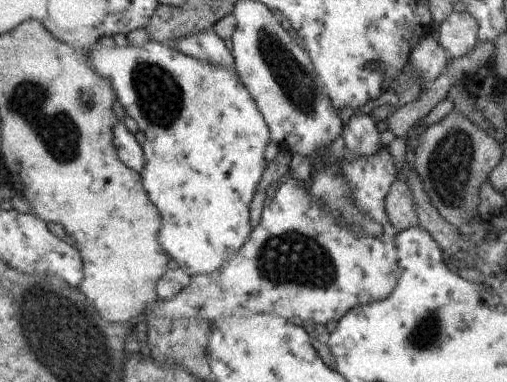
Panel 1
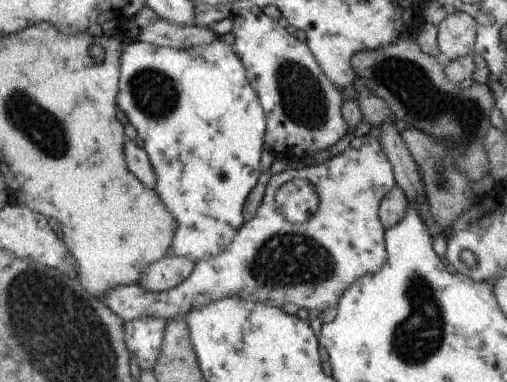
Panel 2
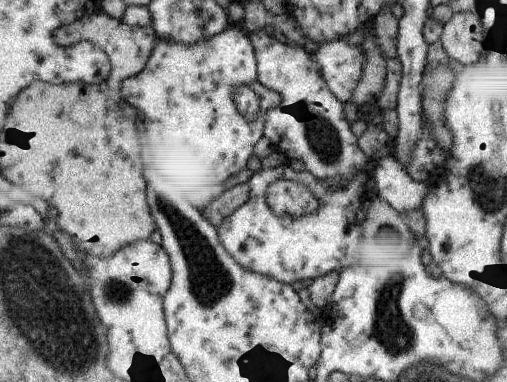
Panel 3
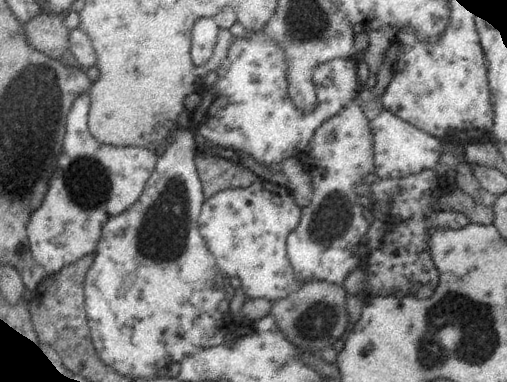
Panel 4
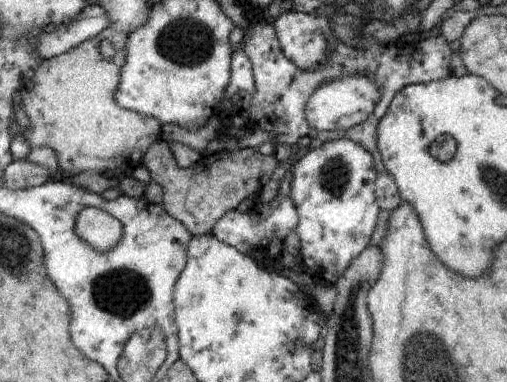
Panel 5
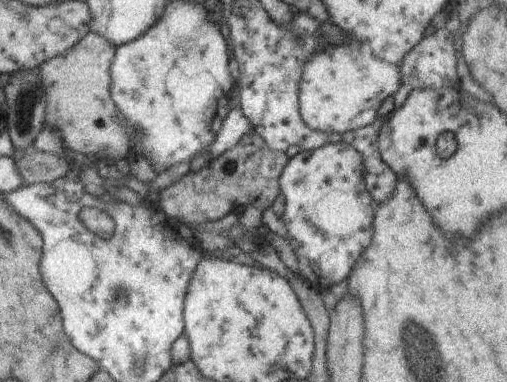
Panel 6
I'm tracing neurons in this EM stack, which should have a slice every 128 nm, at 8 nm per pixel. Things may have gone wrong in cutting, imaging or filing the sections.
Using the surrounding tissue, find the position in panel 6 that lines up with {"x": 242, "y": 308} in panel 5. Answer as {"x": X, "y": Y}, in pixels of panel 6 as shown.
{"x": 242, "y": 308}

